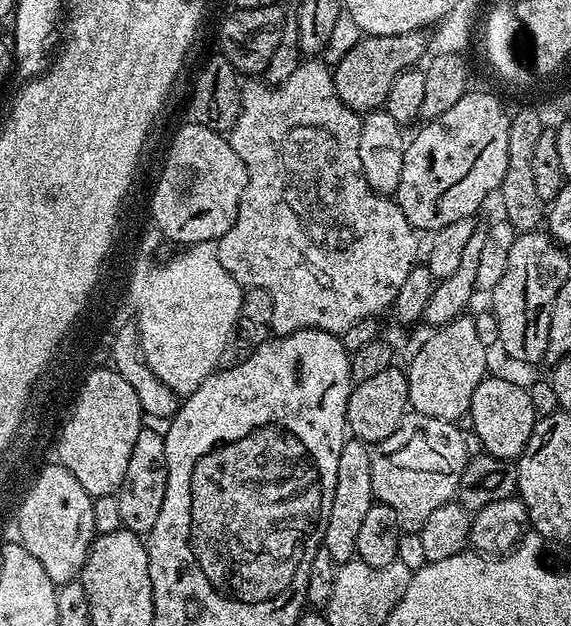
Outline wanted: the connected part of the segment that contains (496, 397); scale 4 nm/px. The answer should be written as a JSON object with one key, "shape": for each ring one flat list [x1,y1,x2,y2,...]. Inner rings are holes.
{"shape":[[489,375,479,384,472,395,470,421,480,444,487,455,503,460,515,461,522,454,538,417,534,406,530,406,530,394,522,383,503,380,500,376]]}

